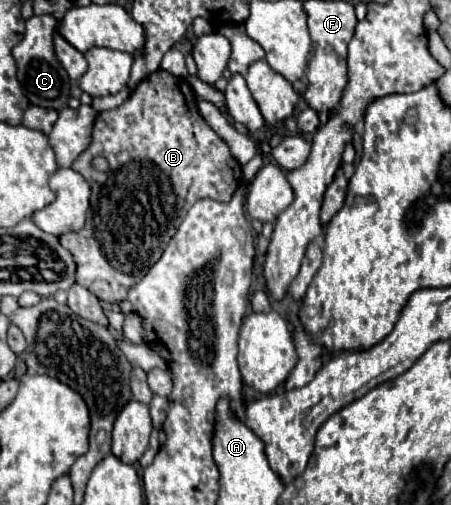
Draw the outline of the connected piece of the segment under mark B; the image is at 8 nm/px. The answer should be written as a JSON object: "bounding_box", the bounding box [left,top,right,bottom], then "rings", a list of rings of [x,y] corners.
{"bounding_box":[60,70,242,304],"rings":[[[156,70],[152,72],[150,76],[146,76],[146,80],[142,80],[136,90],[132,92],[132,96],[118,108],[112,108],[112,110],[106,110],[106,112],[100,112],[98,118],[96,118],[96,124],[94,124],[94,132],[92,132],[92,142],[90,146],[82,152],[82,156],[78,156],[78,160],[72,164],[72,168],[92,168],[90,162],[94,156],[104,156],[110,164],[110,170],[108,172],[96,172],[92,170],[88,176],[92,180],[92,198],[90,198],[90,204],[92,204],[92,224],[90,226],[84,226],[80,232],[70,232],[70,234],[62,234],[60,236],[60,244],[72,252],[76,264],[78,264],[78,270],[76,270],[76,282],[82,284],[84,288],[88,288],[94,296],[98,296],[98,300],[104,300],[104,302],[110,302],[110,304],[120,304],[126,300],[126,294],[128,290],[136,284],[136,280],[140,280],[148,268],[140,266],[140,264],[156,264],[158,258],[162,256],[164,248],[168,246],[170,238],[176,234],[176,228],[178,228],[178,212],[184,208],[184,202],[186,202],[186,192],[194,180],[194,176],[198,172],[214,172],[214,198],[218,202],[228,202],[232,198],[232,194],[236,192],[238,184],[242,182],[242,174],[240,174],[240,166],[238,162],[232,158],[232,168],[230,168],[230,148],[228,144],[216,136],[216,132],[206,124],[206,120],[200,116],[198,112],[198,106],[196,106],[196,96],[194,96],[194,90],[190,88],[190,84],[184,80],[184,78],[178,78],[178,76],[172,76],[170,72],[166,70]]]}

